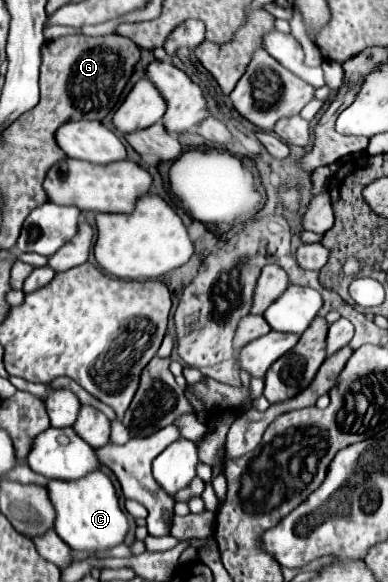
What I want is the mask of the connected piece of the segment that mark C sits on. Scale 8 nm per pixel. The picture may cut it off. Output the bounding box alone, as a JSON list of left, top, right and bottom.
[49,471,129,553]

